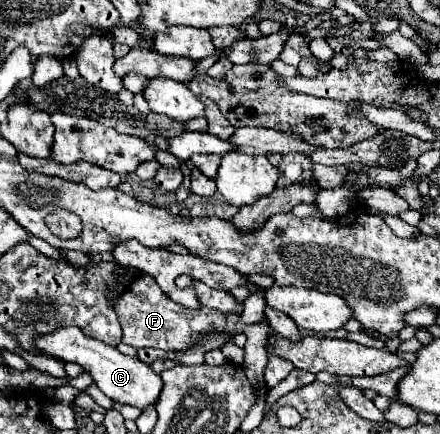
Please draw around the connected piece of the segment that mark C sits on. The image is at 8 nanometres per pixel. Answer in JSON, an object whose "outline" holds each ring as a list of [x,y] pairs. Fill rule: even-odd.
{"outline":[[[58,327],[52,333],[36,335],[32,345],[42,355],[48,355],[48,357],[58,359],[62,363],[78,363],[86,373],[92,375],[98,389],[118,403],[134,405],[138,409],[146,409],[148,405],[154,405],[154,401],[160,395],[162,379],[160,379],[158,373],[152,371],[150,365],[142,363],[136,357],[122,355],[112,345],[106,345],[106,343],[92,339],[92,337],[86,337],[78,327]]]}

